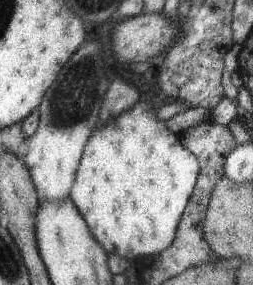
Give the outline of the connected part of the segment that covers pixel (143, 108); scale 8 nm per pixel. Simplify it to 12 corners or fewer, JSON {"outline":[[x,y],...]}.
{"outline":[[138,101],[98,127],[71,194],[106,252],[161,253],[200,176]]}

